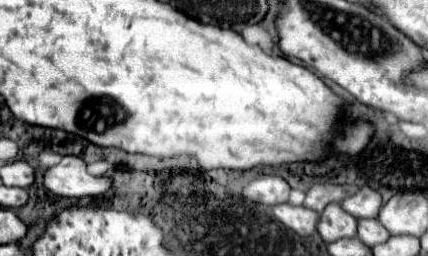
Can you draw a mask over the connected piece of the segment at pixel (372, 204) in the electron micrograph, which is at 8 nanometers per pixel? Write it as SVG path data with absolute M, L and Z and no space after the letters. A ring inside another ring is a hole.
M361 187L355 195L349 195L347 199L343 199L341 207L357 219L361 219L361 217L375 219L381 209L381 195L375 189Z

